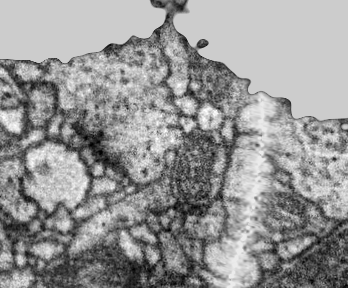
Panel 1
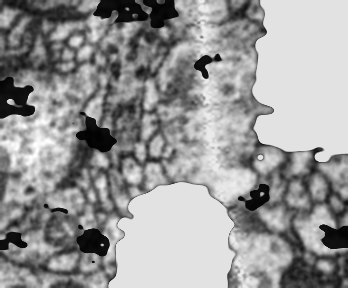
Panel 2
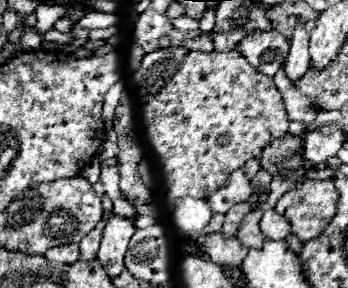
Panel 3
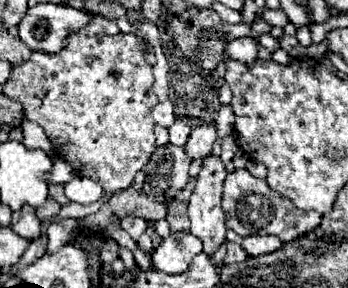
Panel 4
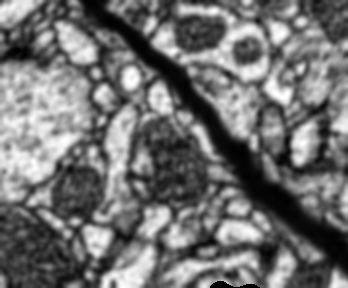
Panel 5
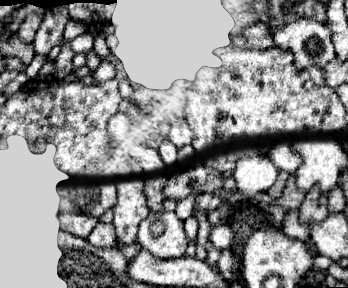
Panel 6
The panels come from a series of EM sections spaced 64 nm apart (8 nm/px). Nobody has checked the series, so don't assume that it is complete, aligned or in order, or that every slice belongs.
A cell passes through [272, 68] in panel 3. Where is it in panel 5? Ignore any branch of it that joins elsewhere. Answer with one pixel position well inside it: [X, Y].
[205, 34]

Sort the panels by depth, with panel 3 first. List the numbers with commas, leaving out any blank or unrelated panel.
3, 2, 6, 4, 1, 5

